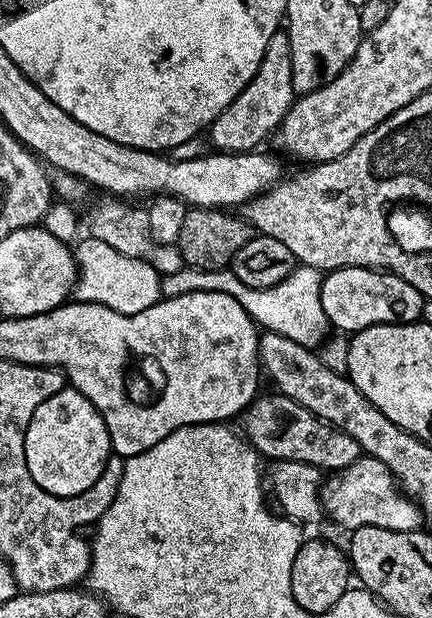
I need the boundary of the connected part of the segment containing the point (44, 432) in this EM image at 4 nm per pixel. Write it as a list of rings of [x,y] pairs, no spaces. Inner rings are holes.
[[[65,386],[34,410],[34,415],[27,424],[26,440],[23,442],[26,453],[26,466],[30,471],[37,489],[41,493],[56,495],[59,498],[73,498],[92,487],[105,470],[105,464],[111,461],[112,445],[109,429],[104,417],[94,408],[94,404],[76,389]]]

